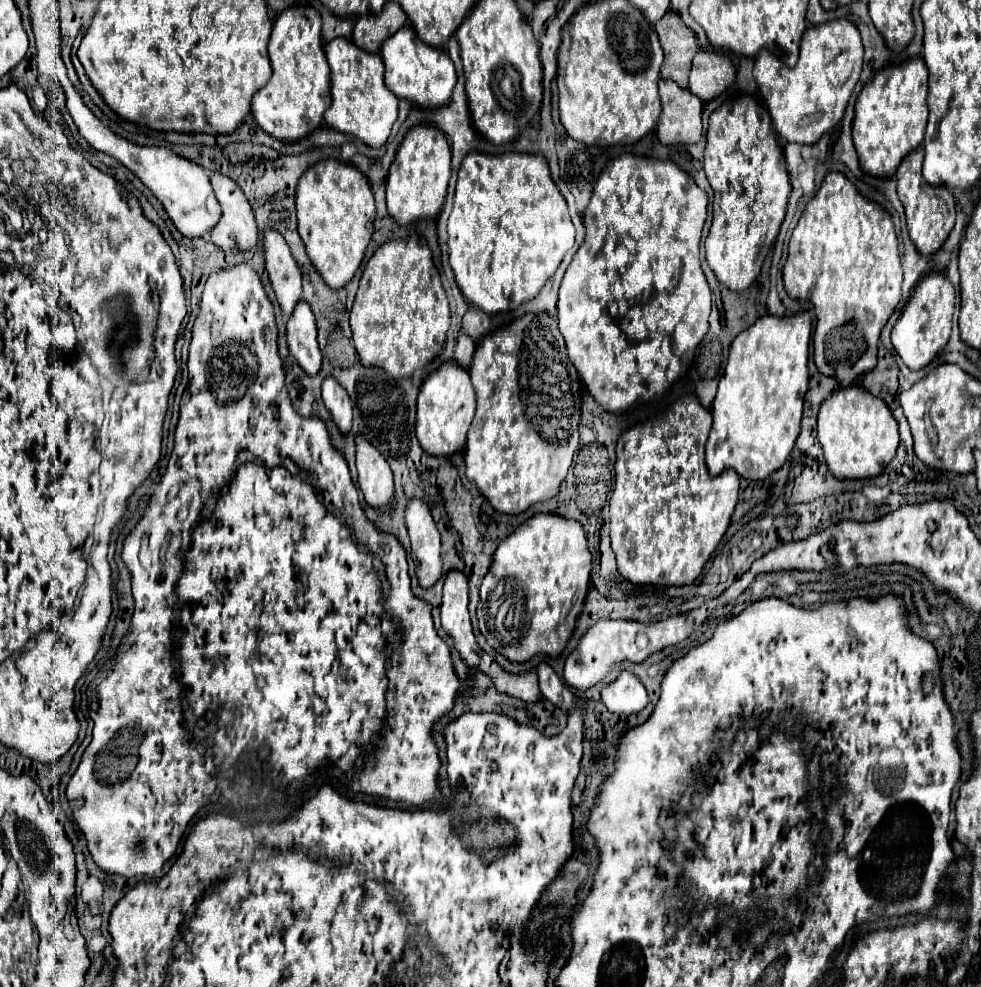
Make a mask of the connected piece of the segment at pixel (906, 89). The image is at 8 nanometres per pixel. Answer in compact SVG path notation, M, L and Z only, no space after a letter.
M917 56L899 66L885 66L861 90L855 104L853 144L867 174L893 176L903 156L921 146L927 124L927 76L927 66Z

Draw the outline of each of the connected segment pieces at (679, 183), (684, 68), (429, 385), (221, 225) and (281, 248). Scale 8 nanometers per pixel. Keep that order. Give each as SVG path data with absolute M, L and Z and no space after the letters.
M622 154L608 162L603 168L603 174L599 176L599 182L595 182L591 202L583 214L587 236L563 276L563 282L559 288L559 302L557 302L557 320L559 320L559 330L565 338L571 362L575 364L587 392L605 410L621 412L639 400L643 402L655 400L691 366L695 348L709 330L707 320L711 312L711 290L699 262L699 242L701 242L705 218L707 218L707 194L693 182L693 178L687 172L679 170L679 166L671 160L653 160L637 154Z
M669 10L655 24L655 30L657 30L657 36L659 36L663 52L665 52L661 78L669 78L669 80L677 82L681 88L687 88L691 60L693 60L695 52L699 50L693 30L689 30L683 24L681 16L673 10Z
M443 362L421 384L417 398L417 438L421 448L433 456L451 456L461 450L467 438L475 412L475 390L469 380L469 372L457 362Z
M217 172L209 176L209 182L215 188L215 198L221 206L221 218L207 232L207 238L223 250L227 248L249 250L257 246L259 230L253 218L251 204L247 202L241 188L229 176Z
M267 228L261 232L261 246L265 256L265 270L269 274L275 298L285 316L291 314L295 304L301 300L301 272L295 258L289 252L285 238Z

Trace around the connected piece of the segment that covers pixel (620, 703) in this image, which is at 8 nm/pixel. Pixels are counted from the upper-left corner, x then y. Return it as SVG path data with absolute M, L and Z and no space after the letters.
M627 670L619 672L619 676L605 684L601 690L601 702L613 714L633 714L647 706L647 690L639 682L639 678Z

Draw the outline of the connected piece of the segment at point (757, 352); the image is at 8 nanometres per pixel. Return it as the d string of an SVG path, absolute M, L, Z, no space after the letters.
M797 312L795 316L763 316L757 318L745 332L737 334L731 342L727 366L719 380L717 396L711 406L713 428L705 446L709 472L721 474L725 468L737 470L739 476L747 480L765 480L769 474L779 470L789 458L795 440L799 436L803 396L807 392L807 364L809 364L809 344L811 344L813 320L809 312Z

